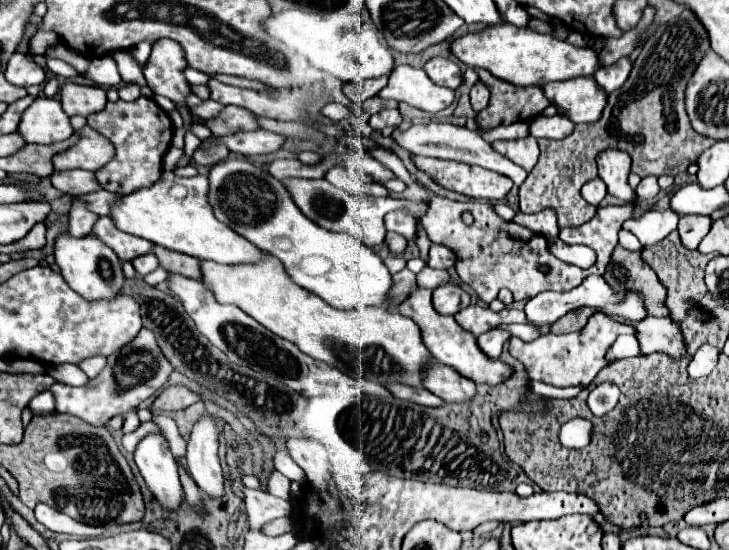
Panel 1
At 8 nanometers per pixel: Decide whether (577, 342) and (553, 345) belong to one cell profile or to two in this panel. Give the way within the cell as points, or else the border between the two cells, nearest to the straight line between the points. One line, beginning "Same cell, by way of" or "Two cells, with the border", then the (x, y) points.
Same cell, by way of (565, 340)

